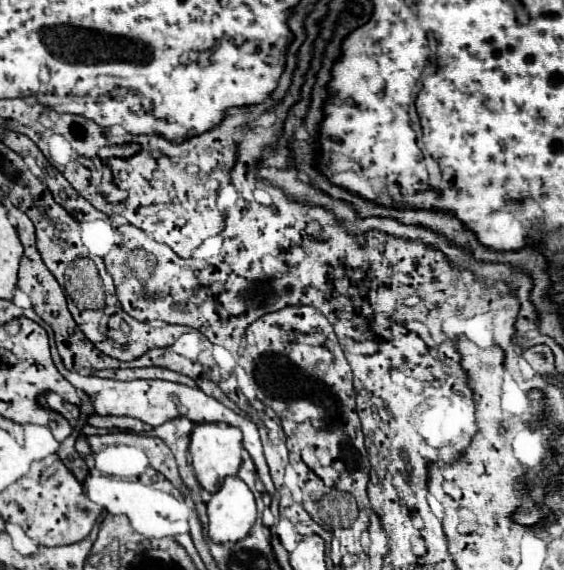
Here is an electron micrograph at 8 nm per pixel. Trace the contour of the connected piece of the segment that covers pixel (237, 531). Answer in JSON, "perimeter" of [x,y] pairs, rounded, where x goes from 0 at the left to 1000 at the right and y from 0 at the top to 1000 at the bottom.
{"perimeter":[[[406,835],[367,881],[367,902],[367,937],[378,951],[420,951],[441,937],[456,912],[452,874],[427,839]]]}

